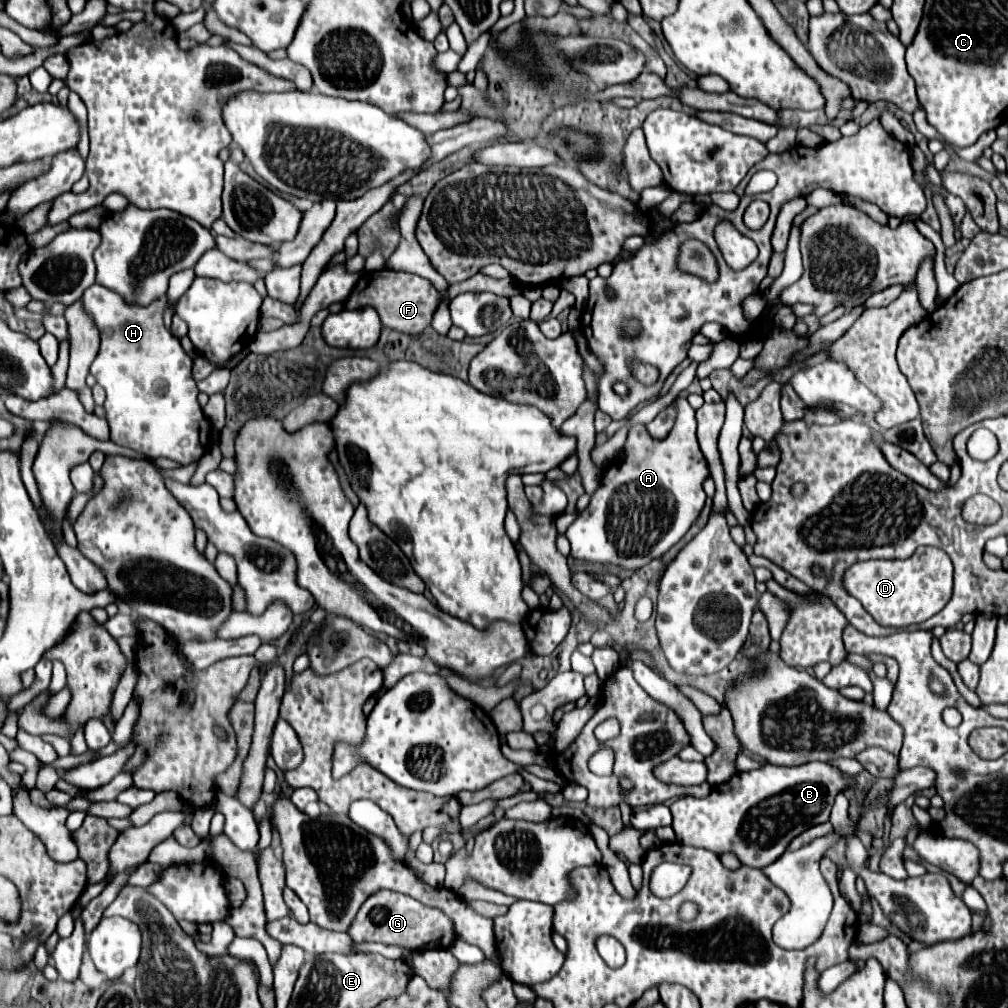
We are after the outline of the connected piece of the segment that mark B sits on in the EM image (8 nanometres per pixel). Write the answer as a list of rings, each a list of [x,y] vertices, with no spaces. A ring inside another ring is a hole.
[[[806,763],[798,767],[778,767],[778,765],[764,765],[754,771],[736,773],[730,781],[718,785],[720,789],[714,789],[708,797],[696,799],[696,797],[680,797],[670,805],[674,823],[672,829],[676,833],[676,841],[686,845],[696,845],[702,849],[710,849],[714,853],[732,851],[738,855],[740,863],[762,869],[768,863],[774,863],[778,859],[788,843],[800,835],[802,831],[820,825],[830,819],[830,809],[834,805],[834,799],[838,793],[844,793],[846,789],[856,789],[858,783],[844,775],[838,767],[830,763]]]

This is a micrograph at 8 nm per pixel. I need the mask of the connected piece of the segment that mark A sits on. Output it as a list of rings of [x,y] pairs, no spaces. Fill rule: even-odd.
[[[678,397],[674,405],[677,410],[674,429],[666,439],[652,439],[646,431],[646,425],[642,423],[628,427],[624,457],[604,469],[600,487],[592,495],[590,505],[578,513],[574,523],[564,533],[572,543],[572,557],[586,559],[592,563],[616,565],[624,569],[640,569],[652,559],[662,557],[672,545],[676,545],[686,535],[690,525],[696,521],[706,501],[702,483],[706,481],[706,477],[710,477],[710,469],[696,439],[694,409],[684,397]]]

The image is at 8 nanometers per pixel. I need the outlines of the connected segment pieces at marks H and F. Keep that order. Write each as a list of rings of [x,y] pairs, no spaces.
[[[94,283],[92,287],[86,289],[86,293],[82,295],[82,301],[84,301],[86,311],[96,321],[102,335],[100,353],[90,367],[90,373],[96,377],[98,385],[102,385],[106,391],[104,409],[106,409],[106,419],[110,425],[110,439],[138,453],[152,455],[152,457],[168,457],[182,465],[198,461],[206,453],[212,425],[196,401],[198,389],[190,373],[192,359],[184,353],[180,341],[174,339],[174,335],[170,335],[170,331],[164,325],[162,313],[166,309],[166,297],[154,301],[148,307],[134,307],[134,305],[128,305],[114,291]]]
[[[382,269],[374,273],[364,273],[360,277],[360,281],[356,283],[354,291],[350,293],[346,301],[346,309],[358,309],[358,307],[372,305],[378,311],[384,327],[414,335],[414,333],[424,331],[424,327],[430,325],[438,301],[440,301],[440,295],[428,279],[412,275],[412,273],[404,273],[404,271]]]

